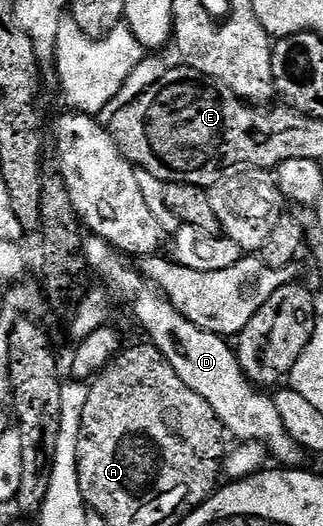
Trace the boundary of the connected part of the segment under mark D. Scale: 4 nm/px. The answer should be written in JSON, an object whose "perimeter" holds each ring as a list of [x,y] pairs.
{"perimeter":[[[90,234],[84,240],[84,255],[88,270],[102,275],[117,291],[122,291],[127,298],[133,299],[133,311],[139,322],[145,326],[149,334],[148,342],[163,353],[163,357],[179,373],[179,381],[187,385],[187,389],[195,389],[211,409],[215,409],[215,417],[224,425],[226,432],[233,435],[241,443],[261,443],[270,456],[278,459],[278,464],[289,469],[302,466],[303,448],[293,440],[291,433],[279,418],[279,409],[275,409],[273,395],[258,388],[243,373],[237,352],[231,346],[228,338],[207,333],[199,329],[183,313],[176,311],[164,295],[151,286],[148,279],[141,274],[136,266],[129,264],[130,260],[107,241],[98,235]]]}

